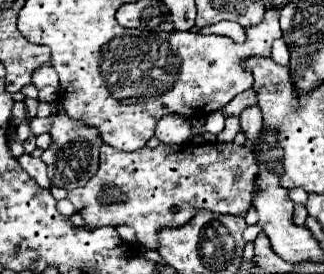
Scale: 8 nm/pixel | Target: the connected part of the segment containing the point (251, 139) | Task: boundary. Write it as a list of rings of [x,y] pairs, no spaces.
[[[257,105],[247,107],[247,109],[241,113],[239,121],[241,121],[241,131],[245,133],[245,139],[247,139],[247,141],[245,141],[245,149],[255,151],[255,143],[257,143],[257,139],[261,137],[261,131],[263,131],[263,119],[261,119],[259,107],[257,107]]]

